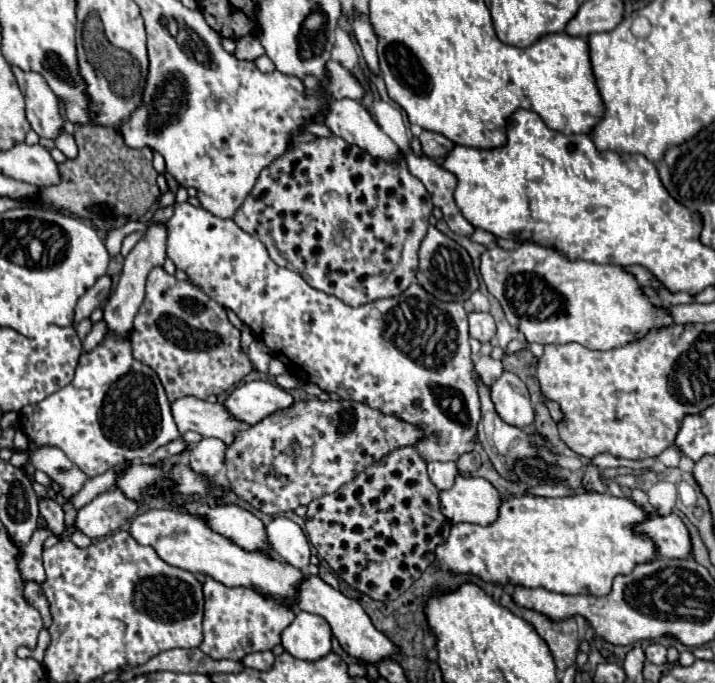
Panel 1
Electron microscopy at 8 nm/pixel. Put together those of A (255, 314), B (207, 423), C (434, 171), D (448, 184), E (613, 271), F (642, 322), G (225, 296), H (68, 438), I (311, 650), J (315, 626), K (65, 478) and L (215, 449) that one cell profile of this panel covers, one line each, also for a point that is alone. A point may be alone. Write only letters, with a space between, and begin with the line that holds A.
A G
B
C D
E F
H
I J
K
L

